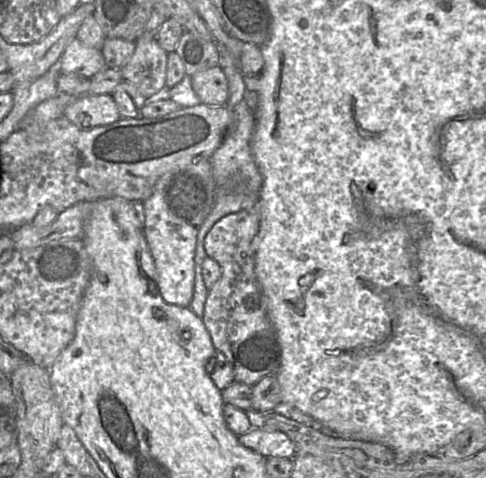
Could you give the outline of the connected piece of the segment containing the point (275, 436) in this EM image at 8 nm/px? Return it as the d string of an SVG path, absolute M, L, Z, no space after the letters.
M252 427L248 432L239 436L239 442L265 458L293 458L295 446L292 440L281 431L268 431Z

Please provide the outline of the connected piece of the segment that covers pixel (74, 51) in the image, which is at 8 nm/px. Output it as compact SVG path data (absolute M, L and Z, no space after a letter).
M73 39L64 50L60 60L62 73L92 78L106 68L102 52Z

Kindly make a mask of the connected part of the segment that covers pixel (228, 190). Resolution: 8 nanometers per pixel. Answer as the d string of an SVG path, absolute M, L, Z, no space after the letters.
M242 100L232 108L233 120L223 142L211 158L212 173L216 183L215 202L212 210L201 224L196 240L194 256L194 290L189 308L202 319L207 298L206 286L202 277L202 263L207 256L204 239L212 227L224 216L244 209L250 209L257 204L262 186L262 175L252 154L251 143L255 128L255 115L249 109L247 102Z

